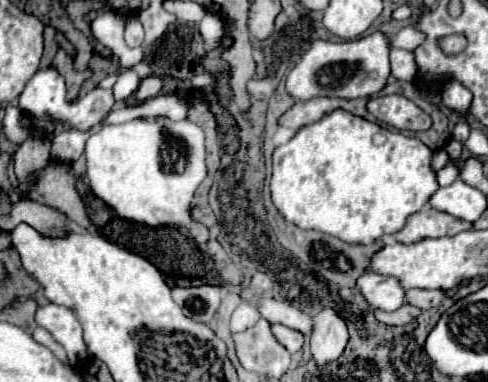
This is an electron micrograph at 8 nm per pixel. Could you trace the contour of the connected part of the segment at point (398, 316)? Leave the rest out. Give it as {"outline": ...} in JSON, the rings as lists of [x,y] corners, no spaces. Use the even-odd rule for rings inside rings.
{"outline":[[[403,305],[403,307],[399,307],[397,311],[391,311],[391,313],[377,309],[377,311],[375,311],[375,319],[381,321],[383,325],[407,325],[407,323],[411,323],[419,313],[421,313],[421,311],[419,311],[417,307],[413,307],[413,305]]]}

